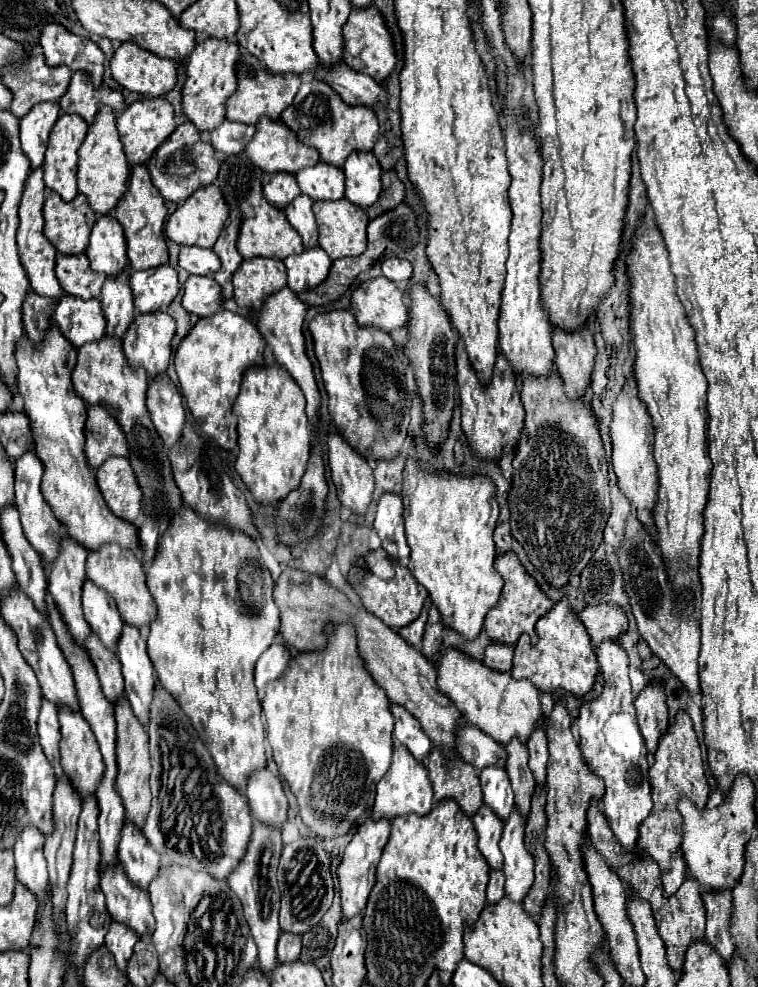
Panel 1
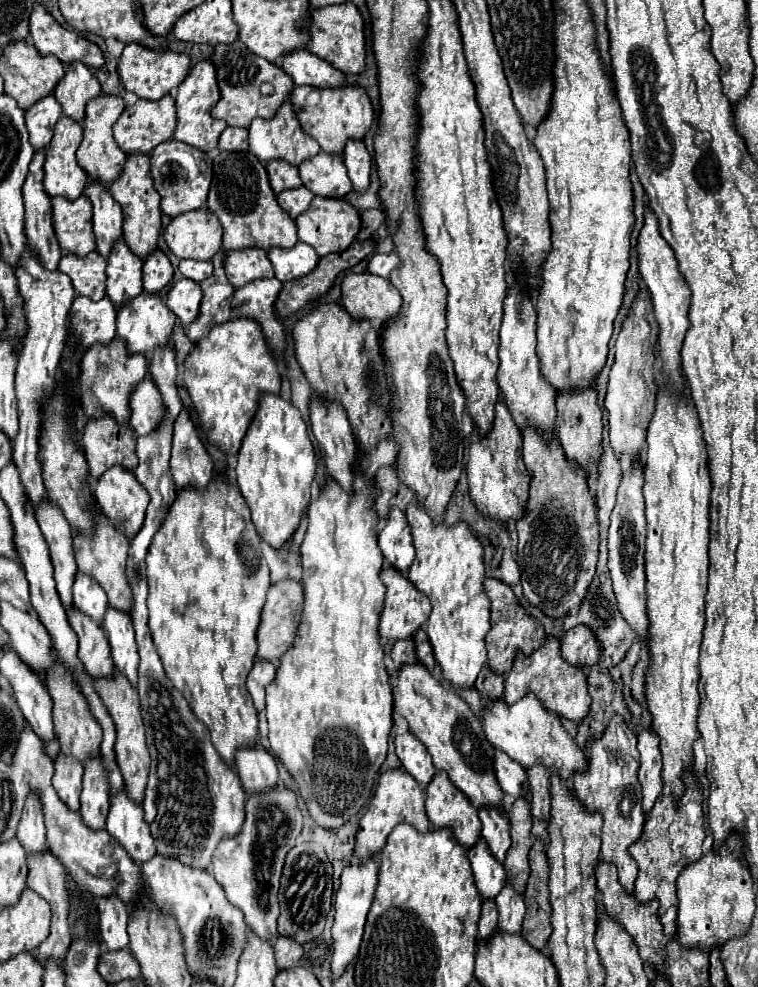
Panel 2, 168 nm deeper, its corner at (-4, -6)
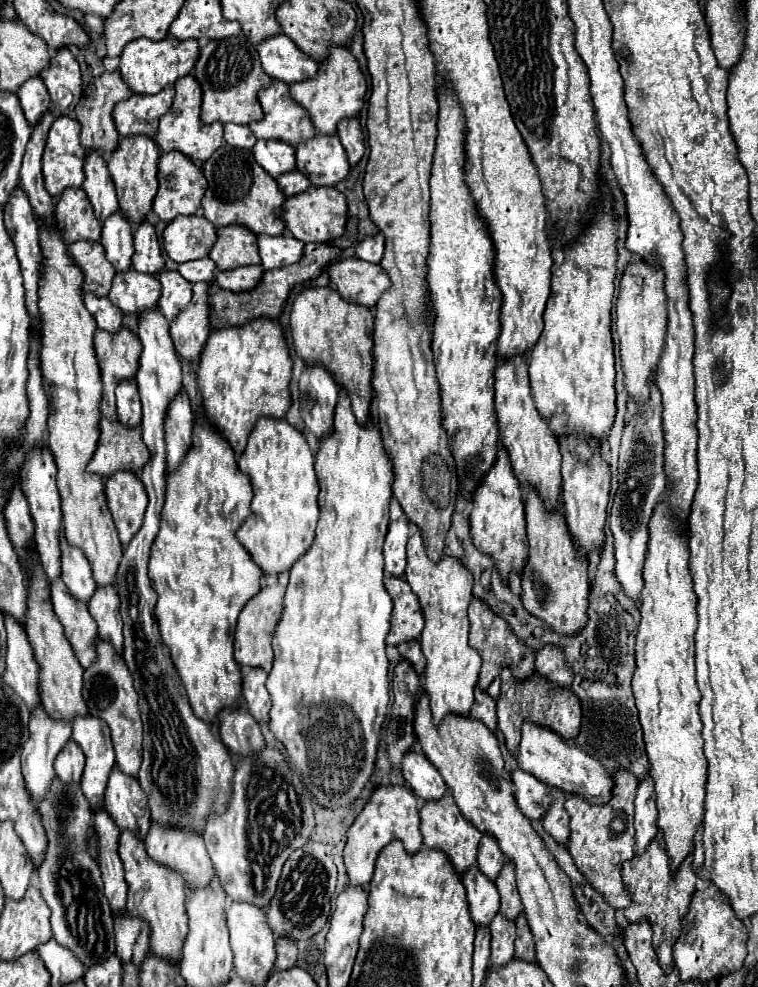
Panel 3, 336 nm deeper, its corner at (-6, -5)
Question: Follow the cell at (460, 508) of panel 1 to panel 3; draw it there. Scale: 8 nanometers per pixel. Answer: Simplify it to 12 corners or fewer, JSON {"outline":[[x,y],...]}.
{"outline":[[410,525],[406,581],[426,621],[422,691],[438,725],[466,717],[482,659],[468,645],[472,573],[428,561]]}

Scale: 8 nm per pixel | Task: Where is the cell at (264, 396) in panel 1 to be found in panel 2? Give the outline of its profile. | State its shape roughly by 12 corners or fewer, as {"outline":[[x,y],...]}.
{"outline":[[262,394],[236,464],[272,548],[310,502],[314,446],[300,410]]}

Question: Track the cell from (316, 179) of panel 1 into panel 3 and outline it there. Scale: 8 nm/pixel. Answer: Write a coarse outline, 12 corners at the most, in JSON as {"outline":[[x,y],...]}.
{"outline":[[336,135],[296,145],[296,167],[332,187],[350,163]]}

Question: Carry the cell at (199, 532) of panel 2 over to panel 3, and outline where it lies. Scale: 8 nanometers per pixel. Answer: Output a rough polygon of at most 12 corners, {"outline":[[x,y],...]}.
{"outline":[[204,419],[166,477],[148,577],[192,711],[234,755],[234,631],[260,591],[250,477]]}

